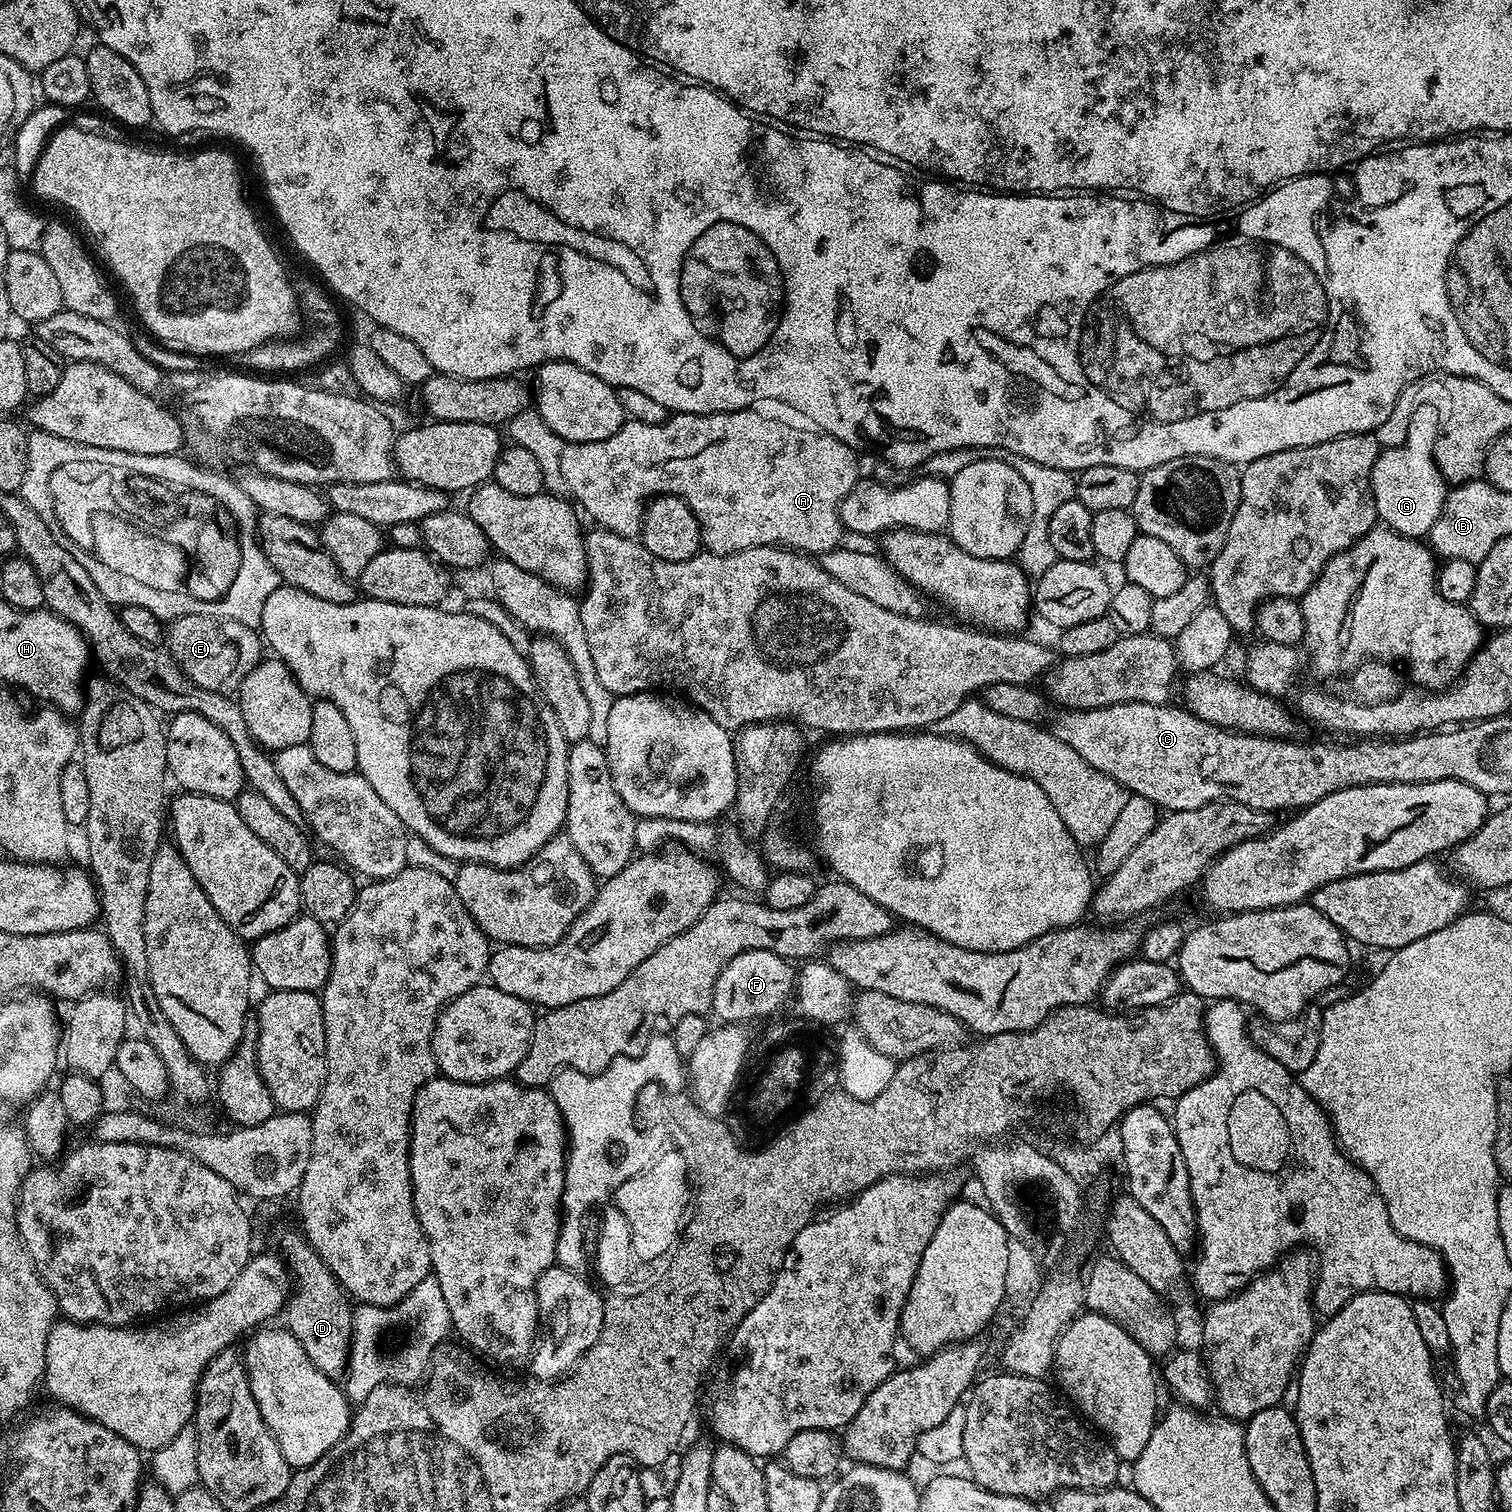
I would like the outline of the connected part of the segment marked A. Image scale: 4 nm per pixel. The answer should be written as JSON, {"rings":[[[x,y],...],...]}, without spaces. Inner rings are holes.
{"rings":[[[741,410],[739,412],[711,412],[705,416],[690,414],[689,412],[681,412],[679,414],[669,415],[668,420],[666,422],[662,422],[661,424],[647,424],[646,422],[638,422],[637,420],[628,420],[610,438],[602,438],[602,442],[578,442],[577,444],[565,443],[564,449],[562,450],[562,474],[564,477],[566,477],[566,486],[568,487],[568,492],[570,493],[571,499],[575,501],[575,503],[579,505],[581,509],[584,507],[585,510],[588,511],[594,519],[596,519],[595,523],[599,525],[599,527],[609,528],[609,530],[614,534],[622,534],[623,536],[636,538],[641,535],[642,529],[644,527],[644,509],[648,501],[658,496],[678,496],[680,499],[687,502],[687,504],[690,506],[690,510],[698,518],[698,522],[700,523],[700,539],[702,541],[703,547],[707,549],[707,551],[713,552],[713,554],[716,556],[734,554],[735,552],[741,552],[747,548],[757,548],[763,544],[783,546],[789,550],[795,550],[805,554],[823,554],[825,552],[829,552],[830,550],[834,550],[835,548],[841,547],[842,525],[840,522],[840,504],[849,494],[851,488],[856,484],[856,481],[859,480],[862,476],[862,471],[860,471],[860,460],[858,457],[856,457],[856,455],[858,455],[857,449],[852,448],[849,444],[842,442],[838,438],[834,438],[833,436],[828,435],[826,432],[819,430],[811,430],[812,432],[807,432],[807,430],[804,428],[795,428],[794,425],[787,424],[787,422],[784,420],[775,420],[775,418],[772,416],[763,416],[762,413],[756,411],[760,410]]]}

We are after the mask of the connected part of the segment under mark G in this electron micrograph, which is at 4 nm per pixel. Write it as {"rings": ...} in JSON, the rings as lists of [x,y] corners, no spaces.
{"rings":[[[1420,403],[1410,416],[1410,425],[1407,426],[1406,438],[1398,447],[1385,448],[1371,470],[1370,496],[1375,502],[1376,515],[1385,527],[1402,536],[1411,536],[1413,539],[1427,537],[1438,520],[1442,506],[1448,493],[1448,484],[1437,468],[1433,458],[1434,442],[1438,436],[1438,410],[1430,403]]]}

